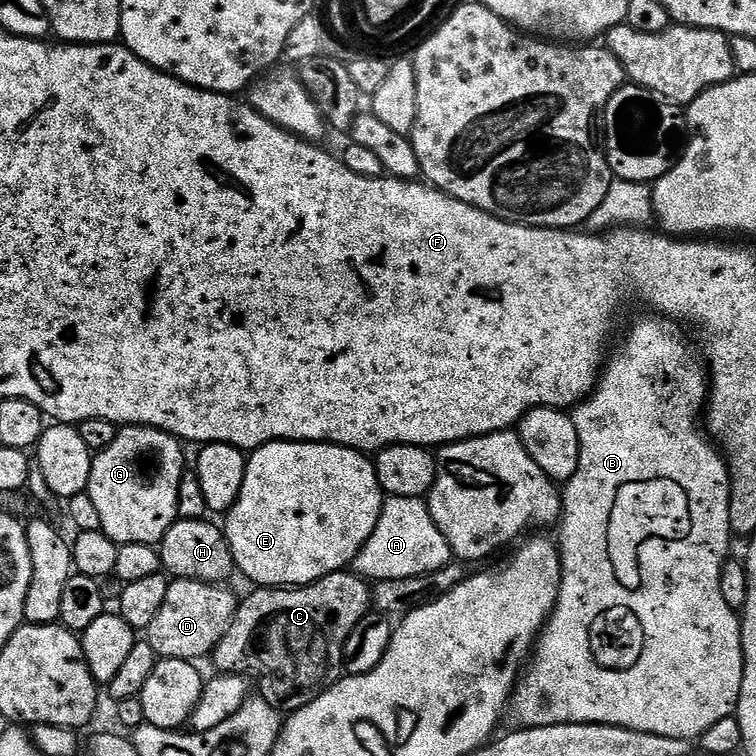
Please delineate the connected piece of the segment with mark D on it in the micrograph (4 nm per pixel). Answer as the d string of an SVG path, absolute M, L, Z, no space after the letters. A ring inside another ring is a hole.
M173 579L166 590L166 600L162 602L162 608L158 614L154 614L154 622L146 629L146 643L155 650L157 657L165 660L190 660L200 662L207 657L212 649L216 647L230 622L234 618L238 607L238 596L230 589L220 584L203 584L200 580L177 580Z

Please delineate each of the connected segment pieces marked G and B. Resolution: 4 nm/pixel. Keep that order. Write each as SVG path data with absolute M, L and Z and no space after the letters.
M124 426L117 431L110 446L93 455L87 494L94 501L100 519L100 531L118 546L121 544L159 545L170 526L178 519L178 482L186 471L181 441L157 428Z
M648 314L648 317L646 317L646 318L645 318L645 320L644 320L644 321L642 321L642 322L641 322L641 324L636 324L636 325L634 325L634 326L633 326L633 328L632 328L632 329L630 329L630 330L629 330L629 332L628 332L628 341L626 341L626 342L625 342L625 344L624 344L624 352L616 352L616 353L614 353L614 354L613 354L613 356L612 356L612 353L611 353L611 355L609 355L609 356L608 356L608 357L607 357L607 360L606 360L606 363L605 363L605 364L604 364L604 365L603 365L603 368L602 368L602 371L601 371L601 372L600 372L600 373L599 373L599 376L598 376L598 379L597 379L597 381L596 381L596 387L595 387L595 388L593 388L593 389L592 389L592 391L591 391L591 393L590 393L590 395L589 395L589 396L588 396L588 397L587 397L587 398L584 398L584 399L581 399L581 400L580 400L580 401L579 401L579 403L577 403L577 404L576 404L576 405L575 405L575 408L574 408L574 411L573 411L573 412L572 412L572 413L571 413L571 418L572 418L572 421L573 421L573 422L574 422L574 426L575 426L575 427L576 427L576 429L577 429L577 430L578 430L578 438L579 438L579 439L580 439L580 457L579 457L579 458L578 458L578 468L577 468L577 470L576 470L576 472L575 472L575 473L574 473L574 475L572 475L572 476L571 476L571 478L570 478L570 479L568 479L568 481L566 481L566 483L565 483L565 484L564 484L564 485L563 485L563 488L562 488L562 515L561 515L561 517L560 517L560 519L559 519L559 521L558 521L558 529L559 529L559 528L560 528L560 540L559 540L559 539L558 539L558 551L559 551L559 554L560 554L560 589L559 589L559 590L558 590L558 594L557 594L557 595L556 595L556 604L555 604L555 605L553 605L553 607L552 607L552 613L551 613L551 615L550 615L550 616L549 616L549 618L548 618L548 621L547 621L547 623L546 623L546 624L545 624L545 625L544 625L544 627L543 627L543 629L542 629L542 631L541 631L541 633L540 633L540 635L539 635L539 637L538 637L538 639L537 639L537 641L536 641L536 643L535 643L535 645L534 645L534 651L533 651L533 652L532 652L532 653L531 653L531 656L530 656L530 663L529 663L529 664L528 664L528 665L527 665L527 668L526 668L526 671L525 671L525 672L524 672L524 673L523 673L523 675L521 675L521 676L520 676L520 677L519 677L519 680L518 680L518 683L517 683L517 685L516 685L516 687L515 687L515 688L513 688L513 690L512 690L512 694L511 694L511 697L510 697L510 716L511 716L511 712L512 712L512 716L513 716L513 718L514 718L514 719L516 719L516 720L517 720L517 721L516 721L516 722L515 722L515 723L516 723L516 724L517 724L517 725L519 725L519 727L522 727L522 728L537 728L537 727L538 727L538 726L554 726L554 725L555 725L555 724L609 724L609 725L610 725L610 726L618 726L618 727L619 727L619 728L633 728L633 729L634 729L634 730L638 730L638 731L639 731L639 732L645 732L645 733L646 733L646 734L662 734L662 738L682 738L682 739L683 739L683 740L690 740L690 741L693 741L693 742L696 742L696 741L699 741L699 739L700 739L700 736L701 736L701 735L702 735L702 734L706 734L706 730L710 730L710 726L714 726L714 722L719 722L719 721L720 721L720 720L721 720L721 718L726 718L726 717L727 717L727 716L735 716L735 715L736 715L736 707L737 707L737 706L738 706L738 702L739 702L739 701L740 701L740 691L741 691L741 690L742 690L742 674L743 674L743 673L744 673L744 651L743 651L743 650L742 650L742 638L741 638L741 637L740 637L740 616L739 616L739 615L737 615L737 613L736 613L736 612L735 612L735 611L734 611L734 610L733 610L733 608L731 608L731 607L730 607L730 606L726 606L726 598L722 598L722 590L721 590L721 589L720 589L720 571L721 571L721 570L722 570L722 566L723 566L723 565L724 565L724 561L725 561L725 560L727 560L727 559L729 559L729 556L730 556L730 552L728 552L728 543L730 543L730 542L731 542L731 540L734 540L734 533L733 533L733 531L732 531L732 527L731 527L731 526L730 526L730 481L729 481L729 478L728 478L728 466L727 466L727 463L726 463L726 462L725 462L725 460L724 460L724 458L723 458L723 457L722 457L722 456L721 456L721 453L720 453L720 452L719 452L719 451L717 451L717 449L716 449L716 448L715 448L715 447L714 447L714 444L713 444L713 441L712 441L712 440L711 440L711 439L709 439L709 437L708 437L708 436L707 436L707 435L705 435L705 433L704 433L704 432L703 432L703 431L702 431L702 428L701 428L701 425L700 425L700 428L699 428L699 426L698 426L698 425L696 425L696 415L698 415L698 414L699 414L699 412L700 412L700 415L701 415L701 412L702 412L702 409L703 409L703 408L704 408L704 407L705 407L705 404L706 404L706 401L707 401L707 398L708 398L708 389L709 389L709 387L710 387L710 380L709 380L709 377L708 377L708 376L707 376L707 375L706 375L706 368L705 368L705 365L704 365L704 368L703 368L703 366L702 366L702 365L700 365L700 364L699 364L699 362L698 362L698 361L696 361L696 356L695 356L695 354L694 354L694 353L692 353L692 352L691 352L691 350L690 350L690 349L688 349L688 344L687 344L687 342L686 342L686 341L684 341L684 340L683 340L683 338L682 338L682 337L680 337L680 328L681 328L681 325L680 325L680 324L679 324L679 323L676 323L676 322L673 322L673 321L671 321L671 320L669 320L669 319L667 319L667 318L664 318L664 319L661 319L661 317L660 317L660 316L659 316L659 315L656 315L656 314Z

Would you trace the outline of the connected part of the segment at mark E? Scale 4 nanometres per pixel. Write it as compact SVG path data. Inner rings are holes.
M276 440L273 444L263 444L262 447L255 449L247 457L248 465L246 466L246 474L244 475L244 481L242 482L242 488L236 498L236 503L228 509L226 515L223 517L224 524L222 523L222 531L226 539L228 539L228 545L232 551L232 563L237 573L241 572L248 580L253 580L253 585L263 586L265 588L299 588L305 584L313 584L318 582L322 578L326 578L331 572L343 572L355 561L356 555L359 554L362 546L368 541L370 534L374 532L374 526L378 518L380 517L380 511L384 508L384 502L386 499L386 493L383 488L380 487L378 478L376 477L376 467L373 461L369 459L363 452L356 452L353 448L343 448L337 444L309 444L307 442L301 442L298 440Z

